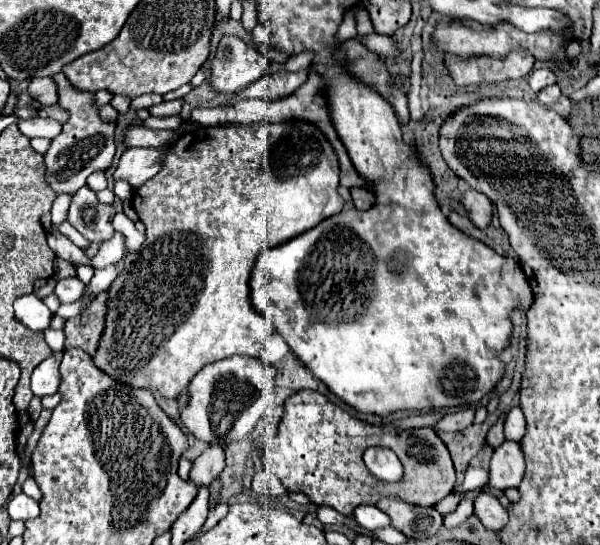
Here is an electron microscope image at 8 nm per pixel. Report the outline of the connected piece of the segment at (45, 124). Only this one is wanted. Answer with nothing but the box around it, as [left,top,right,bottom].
[20,118,62,139]

